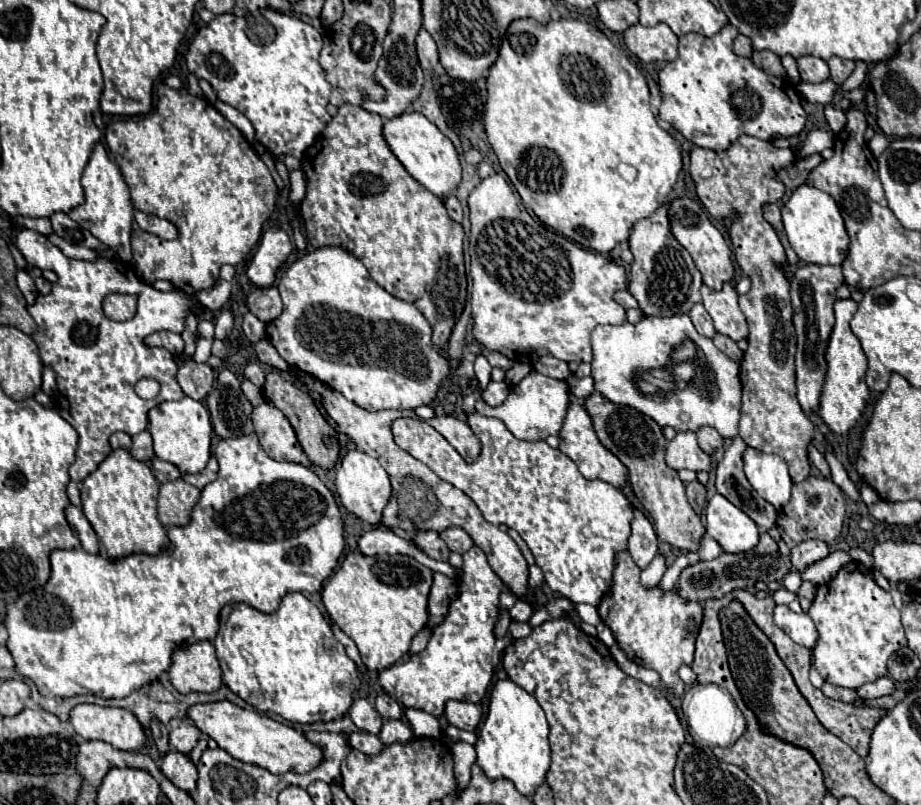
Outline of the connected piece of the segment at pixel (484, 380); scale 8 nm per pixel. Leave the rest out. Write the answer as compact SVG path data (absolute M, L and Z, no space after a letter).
M479 354L479 356L475 358L475 376L477 376L481 388L485 388L485 386L489 384L489 374L491 374L491 364L487 362L485 356Z

